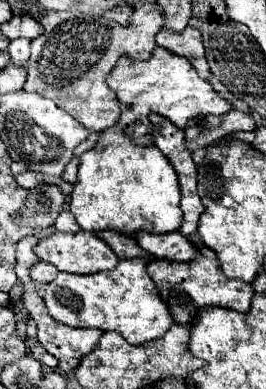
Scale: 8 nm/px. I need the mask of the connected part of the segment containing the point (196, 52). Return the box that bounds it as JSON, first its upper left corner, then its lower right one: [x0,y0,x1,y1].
[157,26,209,78]

